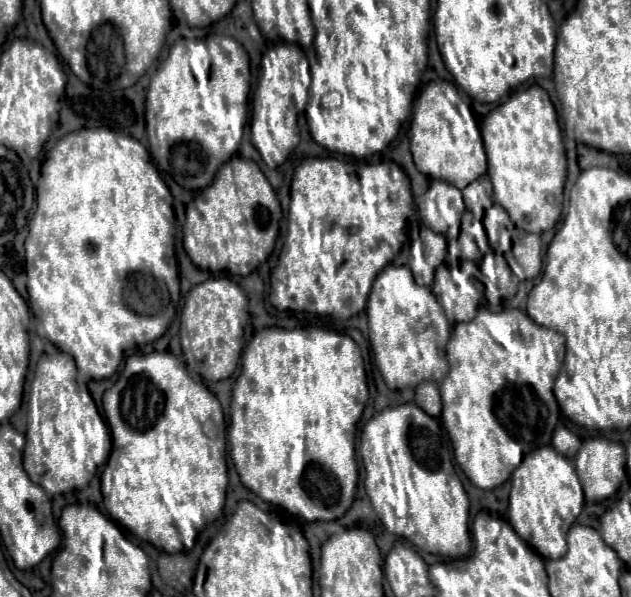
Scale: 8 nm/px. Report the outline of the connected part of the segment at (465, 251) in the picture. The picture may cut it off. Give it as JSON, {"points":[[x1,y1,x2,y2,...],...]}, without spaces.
{"points":[[462,231,458,243,460,243,462,255,464,255,466,259,470,259,470,261,474,261,474,263,480,263,480,261,482,261,482,253,480,253,480,249,478,249,478,245,476,245,474,235,468,235,468,233]]}

